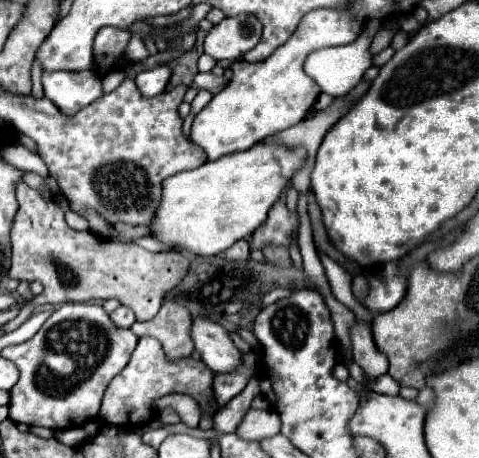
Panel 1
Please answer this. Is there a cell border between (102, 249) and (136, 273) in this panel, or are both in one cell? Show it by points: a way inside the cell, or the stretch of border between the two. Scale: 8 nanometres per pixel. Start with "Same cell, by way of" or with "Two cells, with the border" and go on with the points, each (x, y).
Same cell, by way of (111, 269)

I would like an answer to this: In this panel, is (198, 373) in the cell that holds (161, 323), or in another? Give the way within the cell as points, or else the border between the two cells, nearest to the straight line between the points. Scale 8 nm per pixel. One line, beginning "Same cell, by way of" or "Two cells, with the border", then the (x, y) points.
Two cells, with the border (139, 337), (151, 336), (158, 339), (167, 360), (170, 362), (191, 357)

